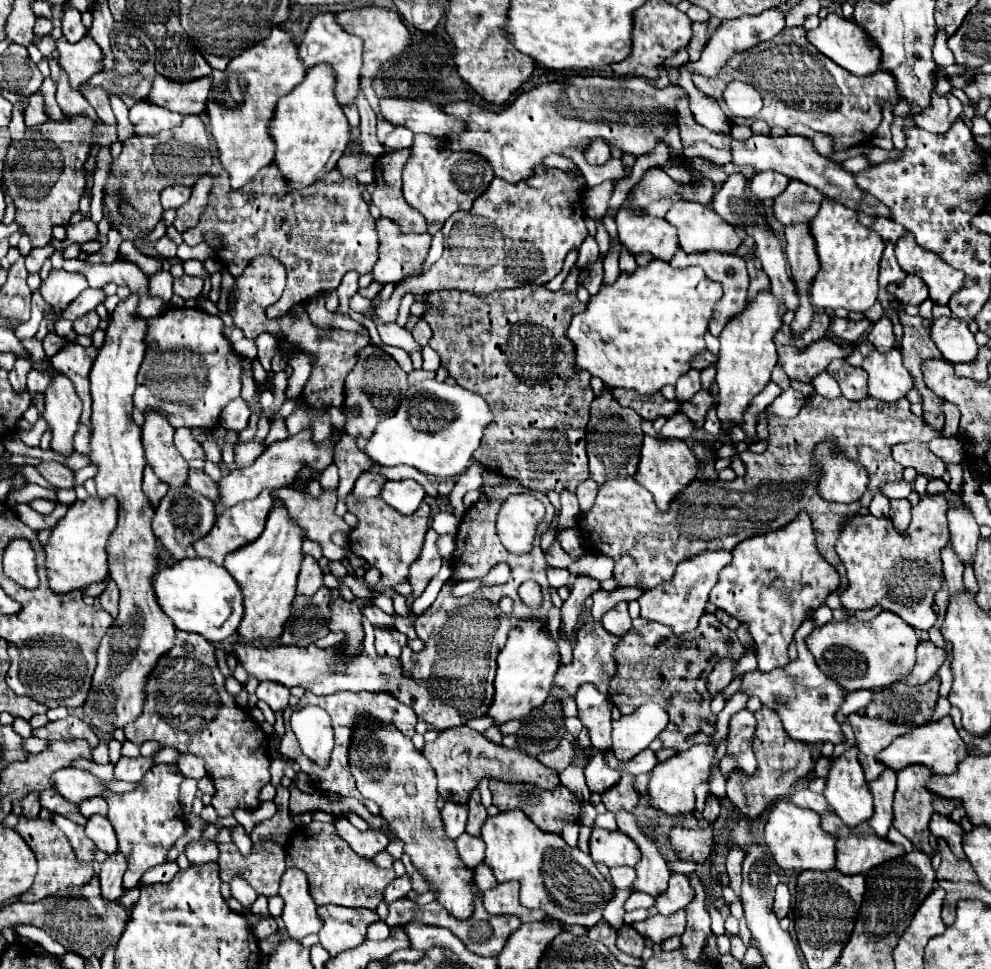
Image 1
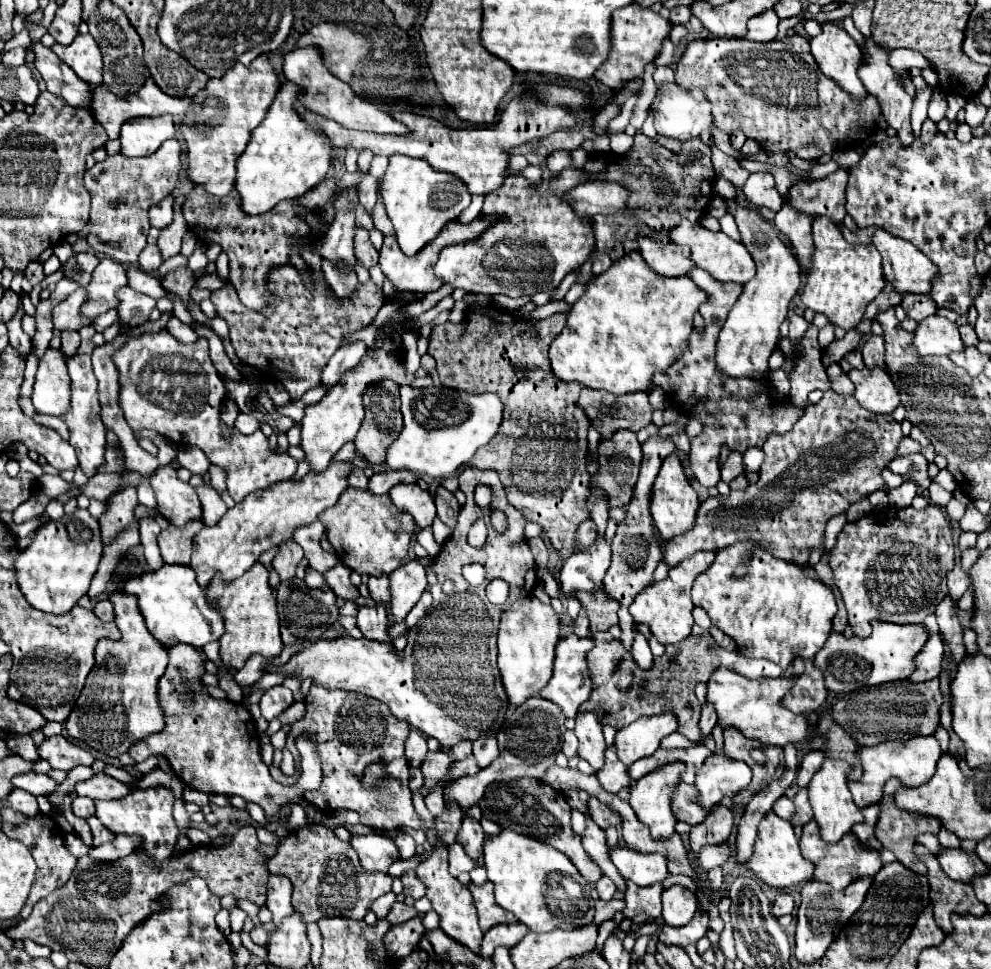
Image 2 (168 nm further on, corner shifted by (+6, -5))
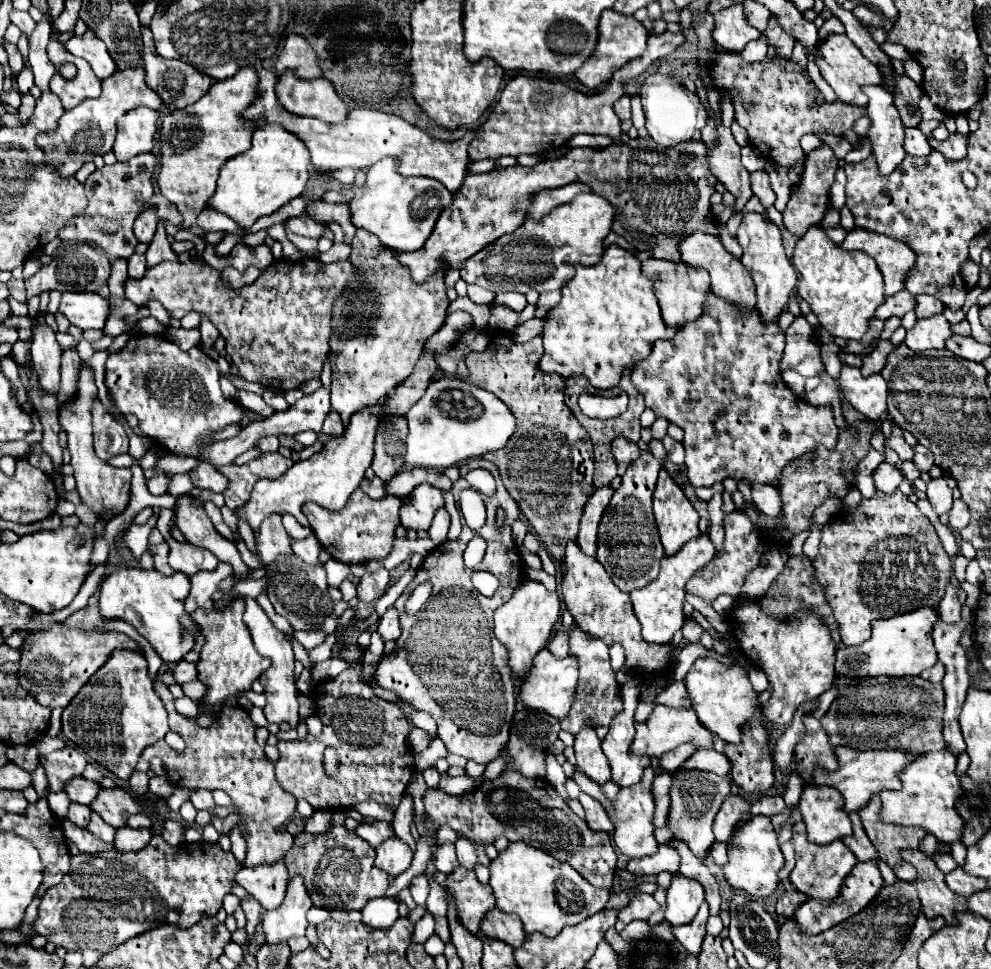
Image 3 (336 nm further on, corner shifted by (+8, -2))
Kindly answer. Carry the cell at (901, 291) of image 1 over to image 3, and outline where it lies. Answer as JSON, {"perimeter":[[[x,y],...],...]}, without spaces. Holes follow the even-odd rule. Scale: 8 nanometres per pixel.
{"perimeter":[[[916,296],[916,316],[918,318],[930,318],[934,314],[940,314],[944,310],[944,304],[934,296]]]}

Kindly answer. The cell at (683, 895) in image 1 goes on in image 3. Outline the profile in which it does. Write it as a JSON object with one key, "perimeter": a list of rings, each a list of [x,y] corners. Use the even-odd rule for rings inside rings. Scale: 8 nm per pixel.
{"perimeter":[[[676,874],[666,892],[666,920],[672,926],[688,924],[696,916],[702,902],[704,888],[696,880]]]}

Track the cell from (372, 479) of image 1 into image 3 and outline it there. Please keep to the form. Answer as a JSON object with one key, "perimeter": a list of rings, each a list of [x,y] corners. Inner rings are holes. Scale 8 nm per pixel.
{"perimeter":[[[404,468],[394,478],[384,482],[384,490],[388,494],[394,494],[394,496],[402,498],[402,496],[408,496],[412,492],[412,488],[418,486],[418,484],[432,484],[432,486],[442,488],[442,490],[450,490],[450,486],[452,486],[452,482],[444,474],[438,474],[436,470]]]}

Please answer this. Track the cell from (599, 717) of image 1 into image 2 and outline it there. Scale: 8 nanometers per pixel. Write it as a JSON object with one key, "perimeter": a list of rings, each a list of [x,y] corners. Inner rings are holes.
{"perimeter":[[[580,713],[576,717],[576,729],[574,729],[580,745],[578,745],[578,755],[586,759],[594,771],[600,771],[604,765],[604,751],[606,743],[602,737],[602,725],[598,723],[596,715],[592,713]]]}

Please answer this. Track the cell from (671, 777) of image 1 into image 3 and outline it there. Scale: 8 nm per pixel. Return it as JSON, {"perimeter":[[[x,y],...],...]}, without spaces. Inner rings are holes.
{"perimeter":[[[652,766],[646,768],[644,778],[630,786],[630,788],[622,788],[618,798],[614,800],[614,844],[616,848],[628,856],[628,858],[644,858],[644,856],[652,856],[654,852],[658,852],[658,842],[654,838],[654,800],[652,800],[652,782],[654,782],[656,770]]]}

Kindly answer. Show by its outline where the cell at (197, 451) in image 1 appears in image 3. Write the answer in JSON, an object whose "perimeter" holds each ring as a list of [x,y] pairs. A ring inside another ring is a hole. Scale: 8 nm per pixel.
{"perimeter":[[[200,462],[198,468],[190,472],[190,478],[194,486],[202,490],[212,490],[212,492],[224,492],[226,490],[226,478],[208,462]]]}

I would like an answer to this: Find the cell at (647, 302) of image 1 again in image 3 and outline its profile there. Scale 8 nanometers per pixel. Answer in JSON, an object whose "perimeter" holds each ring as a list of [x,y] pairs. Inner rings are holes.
{"perimeter":[[[608,246],[602,254],[602,260],[594,266],[578,266],[574,278],[564,284],[562,300],[550,310],[550,320],[544,326],[544,356],[538,362],[540,370],[548,374],[560,374],[562,378],[584,376],[596,388],[618,386],[628,364],[638,364],[644,360],[656,340],[668,340],[676,334],[676,328],[664,324],[652,286],[654,282],[640,270],[640,260],[634,258],[630,250],[620,246]]]}

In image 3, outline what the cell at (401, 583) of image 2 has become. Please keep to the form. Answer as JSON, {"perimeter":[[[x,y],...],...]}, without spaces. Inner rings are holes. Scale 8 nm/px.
{"perimeter":[[[390,606],[386,610],[386,614],[380,618],[376,632],[380,632],[380,636],[386,640],[398,640],[400,638],[400,620],[398,620],[398,610],[394,606]]]}

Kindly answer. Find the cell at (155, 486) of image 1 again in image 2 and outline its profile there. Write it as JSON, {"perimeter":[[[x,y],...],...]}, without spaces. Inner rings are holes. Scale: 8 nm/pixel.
{"perimeter":[[[150,517],[140,519],[140,541],[142,541],[144,557],[146,557],[146,563],[150,569],[160,569],[164,565],[160,551],[158,551],[158,541],[156,541],[158,535],[160,535],[160,527],[154,519],[150,519]]]}

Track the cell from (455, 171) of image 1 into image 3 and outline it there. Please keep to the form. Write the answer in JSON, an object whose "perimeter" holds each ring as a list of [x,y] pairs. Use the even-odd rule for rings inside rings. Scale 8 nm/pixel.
{"perimeter":[[[386,156],[384,160],[368,168],[366,186],[341,185],[341,190],[352,190],[356,194],[356,198],[350,200],[354,226],[374,232],[380,238],[380,242],[392,250],[416,252],[430,238],[434,224],[440,216],[440,210],[444,210],[454,202],[454,194],[434,178],[426,176],[404,178],[398,172],[398,162],[400,160],[396,156]]]}

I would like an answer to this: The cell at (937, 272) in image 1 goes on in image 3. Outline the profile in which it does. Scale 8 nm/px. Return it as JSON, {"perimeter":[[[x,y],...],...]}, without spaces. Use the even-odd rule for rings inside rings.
{"perimeter":[[[854,228],[848,232],[846,240],[842,242],[842,248],[846,250],[862,250],[870,254],[886,282],[886,296],[892,296],[900,290],[904,290],[906,276],[916,264],[916,252],[908,244],[902,244],[894,238],[864,230],[864,228]]]}

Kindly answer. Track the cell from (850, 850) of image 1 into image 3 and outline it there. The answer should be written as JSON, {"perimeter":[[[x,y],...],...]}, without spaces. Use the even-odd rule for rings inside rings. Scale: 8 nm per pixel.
{"perimeter":[[[796,822],[792,832],[794,832],[792,840],[794,840],[794,848],[796,848],[796,866],[790,874],[790,882],[796,886],[796,890],[804,892],[806,896],[812,896],[818,900],[838,898],[838,892],[840,892],[844,878],[858,864],[856,856],[850,852],[850,848],[846,848],[846,844],[842,840],[834,840],[834,842],[824,844],[824,846],[810,844],[806,838],[806,826],[802,822]]]}

